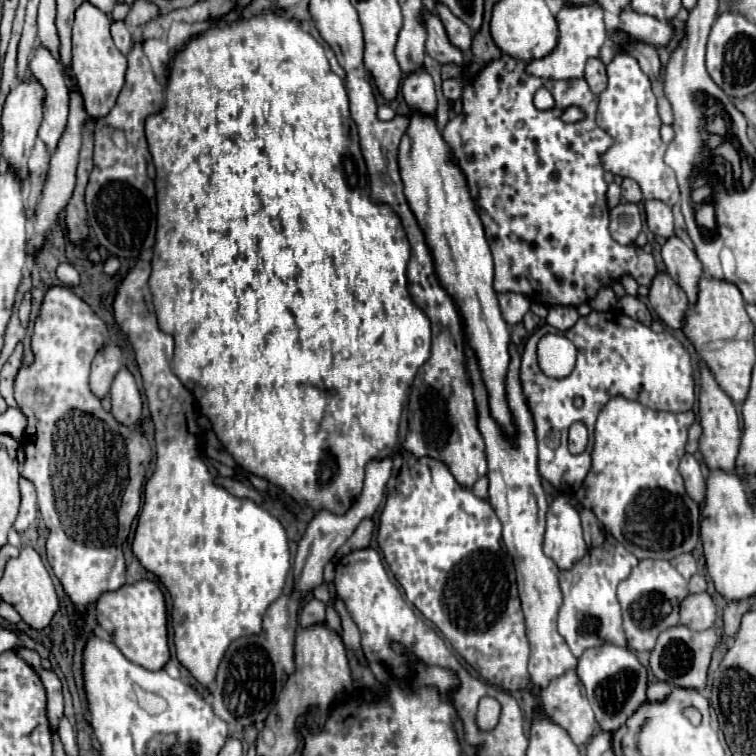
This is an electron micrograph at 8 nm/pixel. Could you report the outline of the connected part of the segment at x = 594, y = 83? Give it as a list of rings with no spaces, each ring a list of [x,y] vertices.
[[[593,57],[587,61],[585,67],[585,81],[589,83],[593,93],[601,93],[607,87],[607,71],[605,71],[605,63],[599,57]]]

